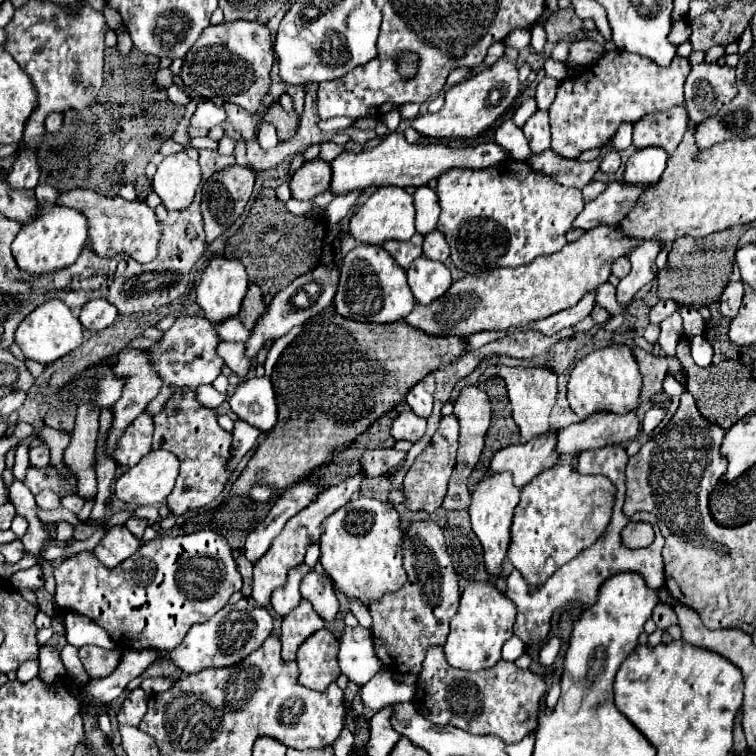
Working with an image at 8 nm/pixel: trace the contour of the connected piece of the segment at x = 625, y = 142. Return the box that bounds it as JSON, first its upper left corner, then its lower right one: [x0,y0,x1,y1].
[613,124,633,150]

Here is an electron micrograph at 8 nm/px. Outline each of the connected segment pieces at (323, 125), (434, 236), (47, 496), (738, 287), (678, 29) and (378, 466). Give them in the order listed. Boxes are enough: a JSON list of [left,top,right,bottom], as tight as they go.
[[319,118,355,132],[423,230,449,262],[35,492,61,510],[719,280,743,318],[669,20,691,46],[361,448,405,476]]

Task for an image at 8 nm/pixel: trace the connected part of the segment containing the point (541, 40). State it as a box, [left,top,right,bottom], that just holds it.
[531,24,546,53]

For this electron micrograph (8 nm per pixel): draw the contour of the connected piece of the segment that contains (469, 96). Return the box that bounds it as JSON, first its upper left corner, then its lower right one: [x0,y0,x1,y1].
[413,54,519,138]

